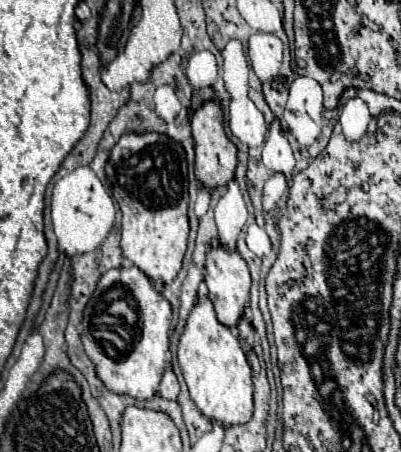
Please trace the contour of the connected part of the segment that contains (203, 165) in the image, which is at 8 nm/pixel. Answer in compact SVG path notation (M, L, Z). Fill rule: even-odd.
M205 102L191 120L193 126L193 140L195 140L195 178L197 182L207 188L215 190L219 186L227 186L235 174L237 166L237 148L227 138L223 128L223 112L217 102Z

